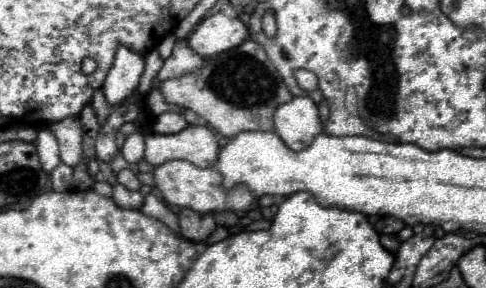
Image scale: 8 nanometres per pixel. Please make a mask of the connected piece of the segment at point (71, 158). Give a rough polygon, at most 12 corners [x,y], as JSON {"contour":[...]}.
{"contour":[[63,118],[45,126],[59,142],[61,162],[81,162],[81,122]]}

